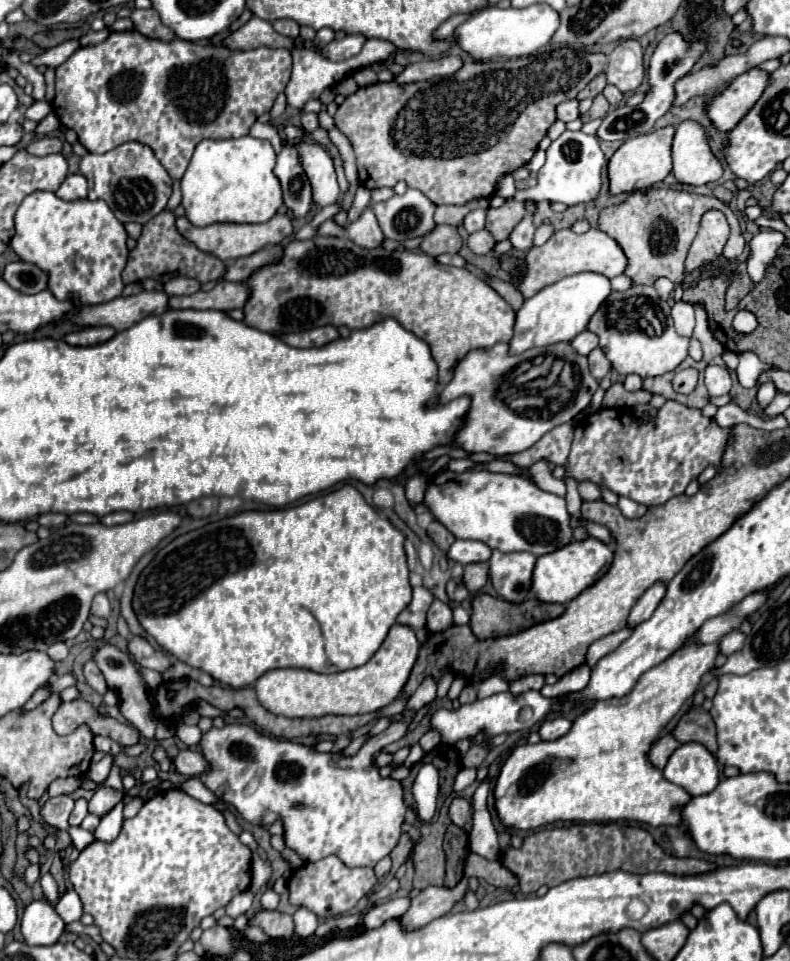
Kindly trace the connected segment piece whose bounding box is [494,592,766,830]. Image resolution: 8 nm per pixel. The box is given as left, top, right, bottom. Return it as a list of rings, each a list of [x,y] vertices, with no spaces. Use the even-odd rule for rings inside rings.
[[[754,592],[734,604],[726,614],[716,616],[696,632],[696,642],[684,646],[676,654],[672,654],[662,664],[654,666],[652,670],[644,672],[632,692],[624,698],[608,698],[604,702],[592,704],[586,712],[578,714],[572,722],[568,734],[552,742],[538,742],[538,744],[524,744],[512,750],[508,760],[498,774],[494,786],[494,806],[502,826],[514,830],[536,830],[546,824],[562,822],[618,822],[618,820],[636,820],[646,822],[652,826],[678,826],[680,814],[678,808],[690,800],[690,794],[684,792],[680,786],[668,782],[658,768],[654,768],[646,752],[650,744],[656,740],[660,730],[672,720],[672,716],[682,708],[682,704],[696,692],[700,678],[714,666],[718,656],[718,640],[726,632],[740,626],[742,618],[756,612],[766,602],[764,592]]]

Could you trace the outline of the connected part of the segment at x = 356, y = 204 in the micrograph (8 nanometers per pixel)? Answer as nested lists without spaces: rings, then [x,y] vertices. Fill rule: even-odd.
[[[358,186],[356,196],[352,206],[348,208],[348,222],[352,222],[352,218],[360,218],[360,214],[370,206],[370,190],[366,186]]]

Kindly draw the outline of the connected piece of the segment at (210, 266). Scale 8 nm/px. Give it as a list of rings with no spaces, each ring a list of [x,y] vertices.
[[[164,210],[156,218],[152,218],[150,222],[144,224],[138,244],[130,252],[128,264],[122,272],[124,284],[146,280],[146,278],[166,282],[166,280],[170,280],[170,276],[188,276],[188,278],[200,280],[202,284],[208,284],[208,282],[216,282],[224,274],[224,262],[214,258],[212,254],[198,250],[192,242],[182,238],[174,226],[174,220],[176,220],[176,216],[168,210]]]

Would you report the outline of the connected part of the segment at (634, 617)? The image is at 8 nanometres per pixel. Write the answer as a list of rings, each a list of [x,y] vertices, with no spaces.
[[[656,582],[652,588],[648,588],[642,594],[642,598],[636,602],[636,606],[632,608],[630,618],[628,618],[628,626],[638,626],[640,622],[648,620],[652,616],[652,612],[656,610],[656,606],[660,604],[660,600],[664,598],[664,594],[666,594],[664,582]]]

